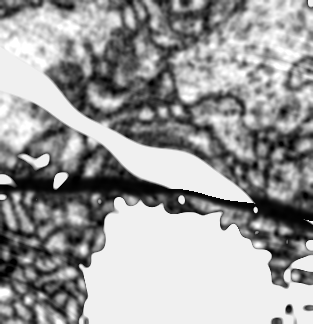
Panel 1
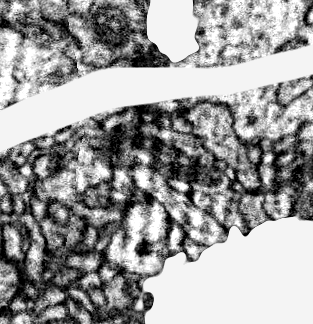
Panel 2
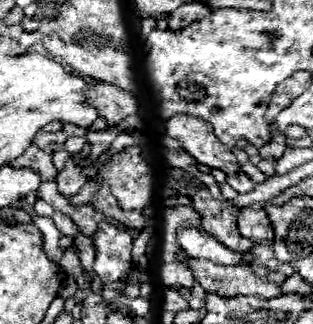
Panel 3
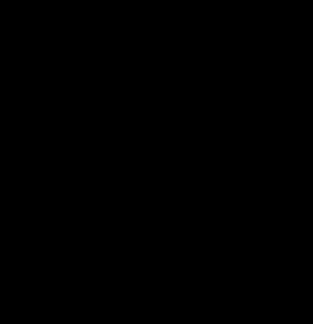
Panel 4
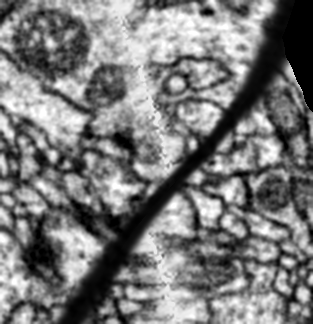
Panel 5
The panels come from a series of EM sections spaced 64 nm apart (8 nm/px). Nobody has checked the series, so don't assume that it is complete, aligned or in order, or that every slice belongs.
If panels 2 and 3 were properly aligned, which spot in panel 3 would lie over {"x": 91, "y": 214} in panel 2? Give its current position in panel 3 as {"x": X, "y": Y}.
{"x": 132, "y": 230}

